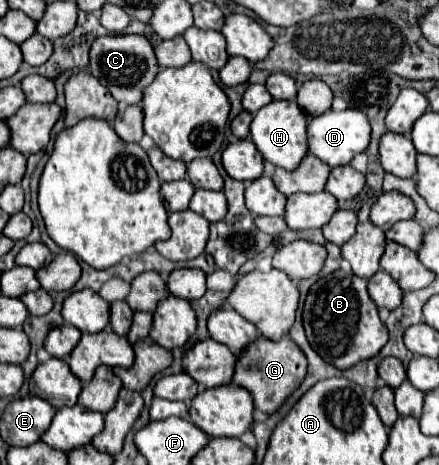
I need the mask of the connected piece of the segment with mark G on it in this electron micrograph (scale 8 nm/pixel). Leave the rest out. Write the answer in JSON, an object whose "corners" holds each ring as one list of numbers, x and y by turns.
{"corners":[[260,336,256,342,248,346,246,354,240,354,232,382,238,386,244,386,254,396,254,406,258,410,266,414,274,414,302,384,306,376,306,368,308,368,308,362,304,352,288,336,284,336,280,342,272,342]]}

